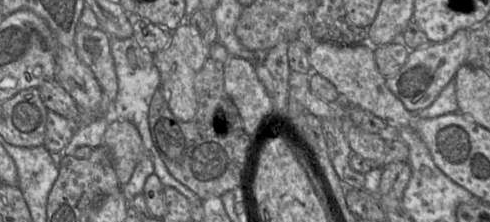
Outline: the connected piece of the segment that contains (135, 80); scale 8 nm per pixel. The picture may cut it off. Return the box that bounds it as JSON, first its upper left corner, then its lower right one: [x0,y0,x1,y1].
[110,37,199,201]

